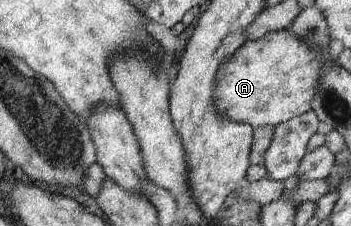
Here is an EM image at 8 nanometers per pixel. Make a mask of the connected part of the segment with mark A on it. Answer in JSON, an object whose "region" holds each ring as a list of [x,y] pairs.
{"region":[[[290,30],[270,32],[260,39],[246,40],[233,56],[230,56],[229,60],[224,60],[217,69],[213,87],[213,106],[230,121],[242,122],[253,128],[276,127],[311,109],[311,99],[321,78],[322,64],[325,62],[319,59],[319,48],[313,52]]]}

